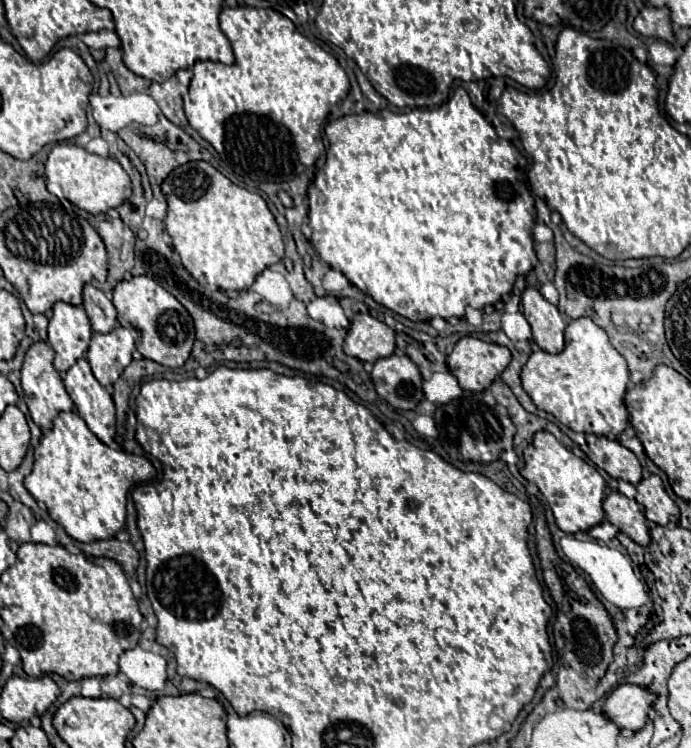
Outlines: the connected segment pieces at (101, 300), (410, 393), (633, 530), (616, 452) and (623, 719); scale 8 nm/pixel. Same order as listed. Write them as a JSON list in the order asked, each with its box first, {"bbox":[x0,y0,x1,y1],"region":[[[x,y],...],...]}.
[{"bbox":[84,285,116,333],"region":[[[94,285],[84,287],[84,309],[90,317],[90,325],[98,333],[108,333],[116,327],[116,309],[112,301]]]},{"bbox":[372,355,424,409],"region":[[[406,355],[378,359],[372,369],[376,393],[396,409],[416,409],[424,399],[418,365]]]},{"bbox":[604,491,650,545],"region":[[[614,491],[604,499],[604,511],[608,521],[618,527],[624,535],[628,535],[638,545],[650,543],[650,531],[644,517],[644,507],[634,499],[624,497],[622,493]]]},{"bbox":[586,435,642,485],"region":[[[586,435],[588,441],[588,457],[590,461],[604,469],[610,477],[628,481],[636,485],[642,479],[642,467],[636,459],[636,455],[626,449],[618,439],[614,437],[596,437],[596,435]]]},{"bbox":[604,683,656,731],"region":[[[622,683],[618,685],[604,703],[604,713],[620,725],[620,729],[632,729],[638,731],[648,721],[648,711],[656,703],[656,693],[634,685],[634,683]]]}]

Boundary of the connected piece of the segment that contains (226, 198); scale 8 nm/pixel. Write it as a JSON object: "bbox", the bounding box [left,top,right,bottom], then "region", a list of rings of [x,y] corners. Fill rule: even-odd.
{"bbox":[162,161,282,291],"region":[[[190,161],[174,169],[164,179],[162,193],[168,201],[164,223],[172,247],[178,251],[184,269],[200,284],[244,291],[252,287],[256,275],[282,259],[282,235],[266,201],[258,193],[234,185],[210,163]]]}

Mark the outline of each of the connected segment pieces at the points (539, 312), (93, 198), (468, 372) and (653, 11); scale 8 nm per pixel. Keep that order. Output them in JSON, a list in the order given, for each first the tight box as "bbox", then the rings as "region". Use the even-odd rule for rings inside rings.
[{"bbox":[522,287,564,353],"region":[[[526,287],[522,293],[522,313],[532,327],[534,343],[546,353],[560,353],[564,349],[564,327],[556,305],[546,301],[536,287]]]},{"bbox":[46,143,130,213],"region":[[[56,143],[46,161],[46,187],[54,193],[54,183],[60,185],[64,197],[88,213],[106,213],[112,207],[120,207],[130,195],[130,177],[122,165],[112,157],[100,157],[88,153],[74,143]]]},{"bbox":[448,337,512,391],"region":[[[462,337],[448,355],[448,369],[466,391],[484,391],[506,369],[512,355],[508,347]]]},{"bbox":[634,7,674,43],"region":[[[642,7],[634,19],[634,29],[646,37],[656,37],[674,43],[674,31],[670,25],[670,11],[666,7]]]}]

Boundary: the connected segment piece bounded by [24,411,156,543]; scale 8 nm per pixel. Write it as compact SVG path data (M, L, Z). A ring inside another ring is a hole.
M68 411L60 413L54 419L54 427L40 437L34 449L34 467L24 479L24 487L46 505L50 517L60 523L72 539L90 543L110 539L124 527L128 491L155 476L156 469L146 457L110 449L86 427L76 411Z

